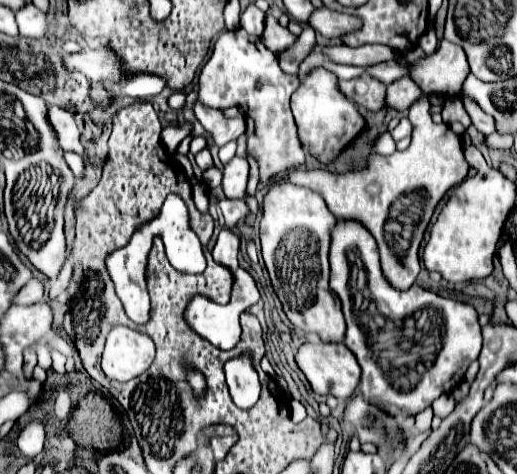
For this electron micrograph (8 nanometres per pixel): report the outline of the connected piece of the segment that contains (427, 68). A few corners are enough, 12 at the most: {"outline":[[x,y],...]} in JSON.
{"outline":[[441,41],[409,65],[423,93],[457,97],[465,51]]}

